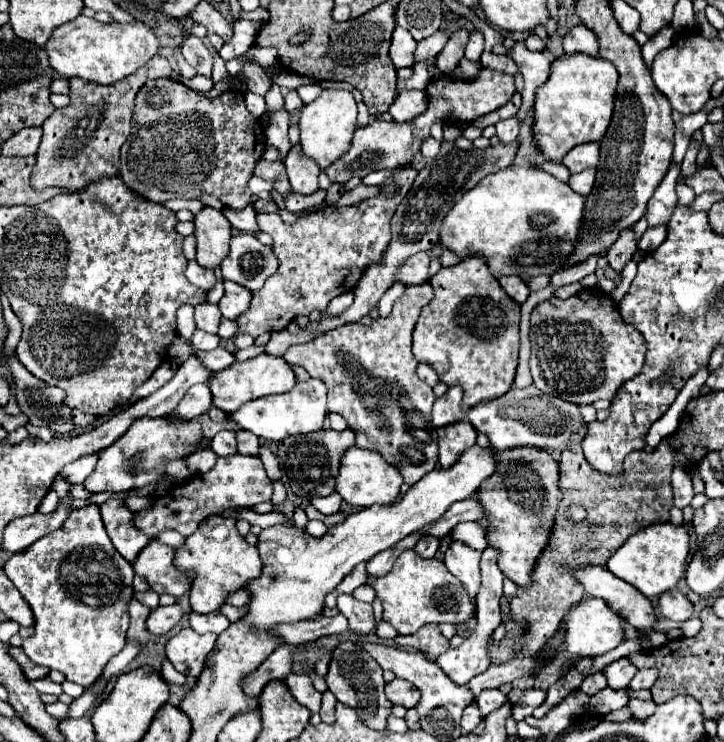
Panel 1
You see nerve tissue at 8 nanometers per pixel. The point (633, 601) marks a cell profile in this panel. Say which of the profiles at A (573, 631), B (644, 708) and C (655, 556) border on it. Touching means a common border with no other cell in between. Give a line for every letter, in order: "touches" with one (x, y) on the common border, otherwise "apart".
A: touches (609, 606)
B: apart
C: touches (627, 582)

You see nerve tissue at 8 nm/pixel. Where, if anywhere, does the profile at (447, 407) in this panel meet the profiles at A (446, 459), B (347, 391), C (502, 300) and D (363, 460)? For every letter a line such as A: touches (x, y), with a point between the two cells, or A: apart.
A: touches (450, 423)
B: touches (431, 414)
C: touches (462, 396)
D: apart

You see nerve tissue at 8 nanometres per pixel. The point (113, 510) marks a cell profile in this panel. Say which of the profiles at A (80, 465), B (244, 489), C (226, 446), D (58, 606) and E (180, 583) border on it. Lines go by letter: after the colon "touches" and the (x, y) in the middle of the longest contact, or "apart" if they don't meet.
A: apart
B: touches (140, 528)
C: apart
D: touches (107, 533)
E: touches (139, 551)

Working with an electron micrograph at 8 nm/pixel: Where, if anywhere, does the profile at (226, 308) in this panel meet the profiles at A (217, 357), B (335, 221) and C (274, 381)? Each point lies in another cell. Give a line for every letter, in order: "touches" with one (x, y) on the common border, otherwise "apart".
A: apart
B: touches (249, 307)
C: apart

